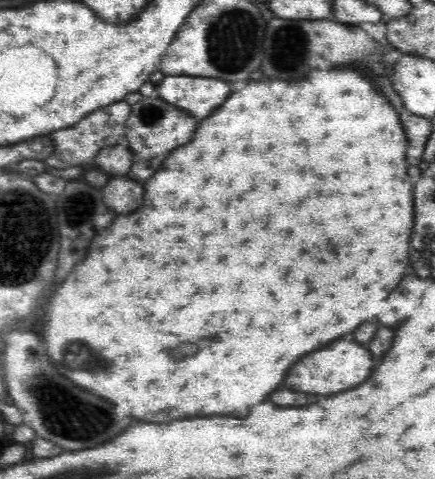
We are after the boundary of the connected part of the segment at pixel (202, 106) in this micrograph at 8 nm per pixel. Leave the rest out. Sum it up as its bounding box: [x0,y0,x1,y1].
[156,75,230,118]

